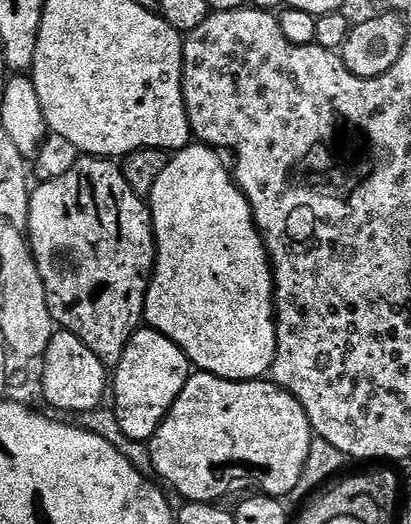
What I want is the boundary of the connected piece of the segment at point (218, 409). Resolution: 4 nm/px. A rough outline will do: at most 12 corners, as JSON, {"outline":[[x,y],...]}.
{"outline":[[192,373],[149,440],[189,502],[282,499],[313,431],[270,380]]}

